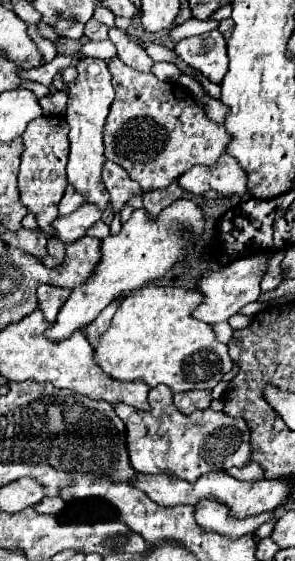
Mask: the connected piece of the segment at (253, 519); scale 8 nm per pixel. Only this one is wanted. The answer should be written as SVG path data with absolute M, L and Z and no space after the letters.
M197 502L195 504L195 520L211 532L219 532L223 536L229 538L239 538L243 534L251 534L255 532L263 522L271 520L273 514L257 514L257 516L249 516L245 520L235 520L229 516L227 506L219 504L219 502Z

